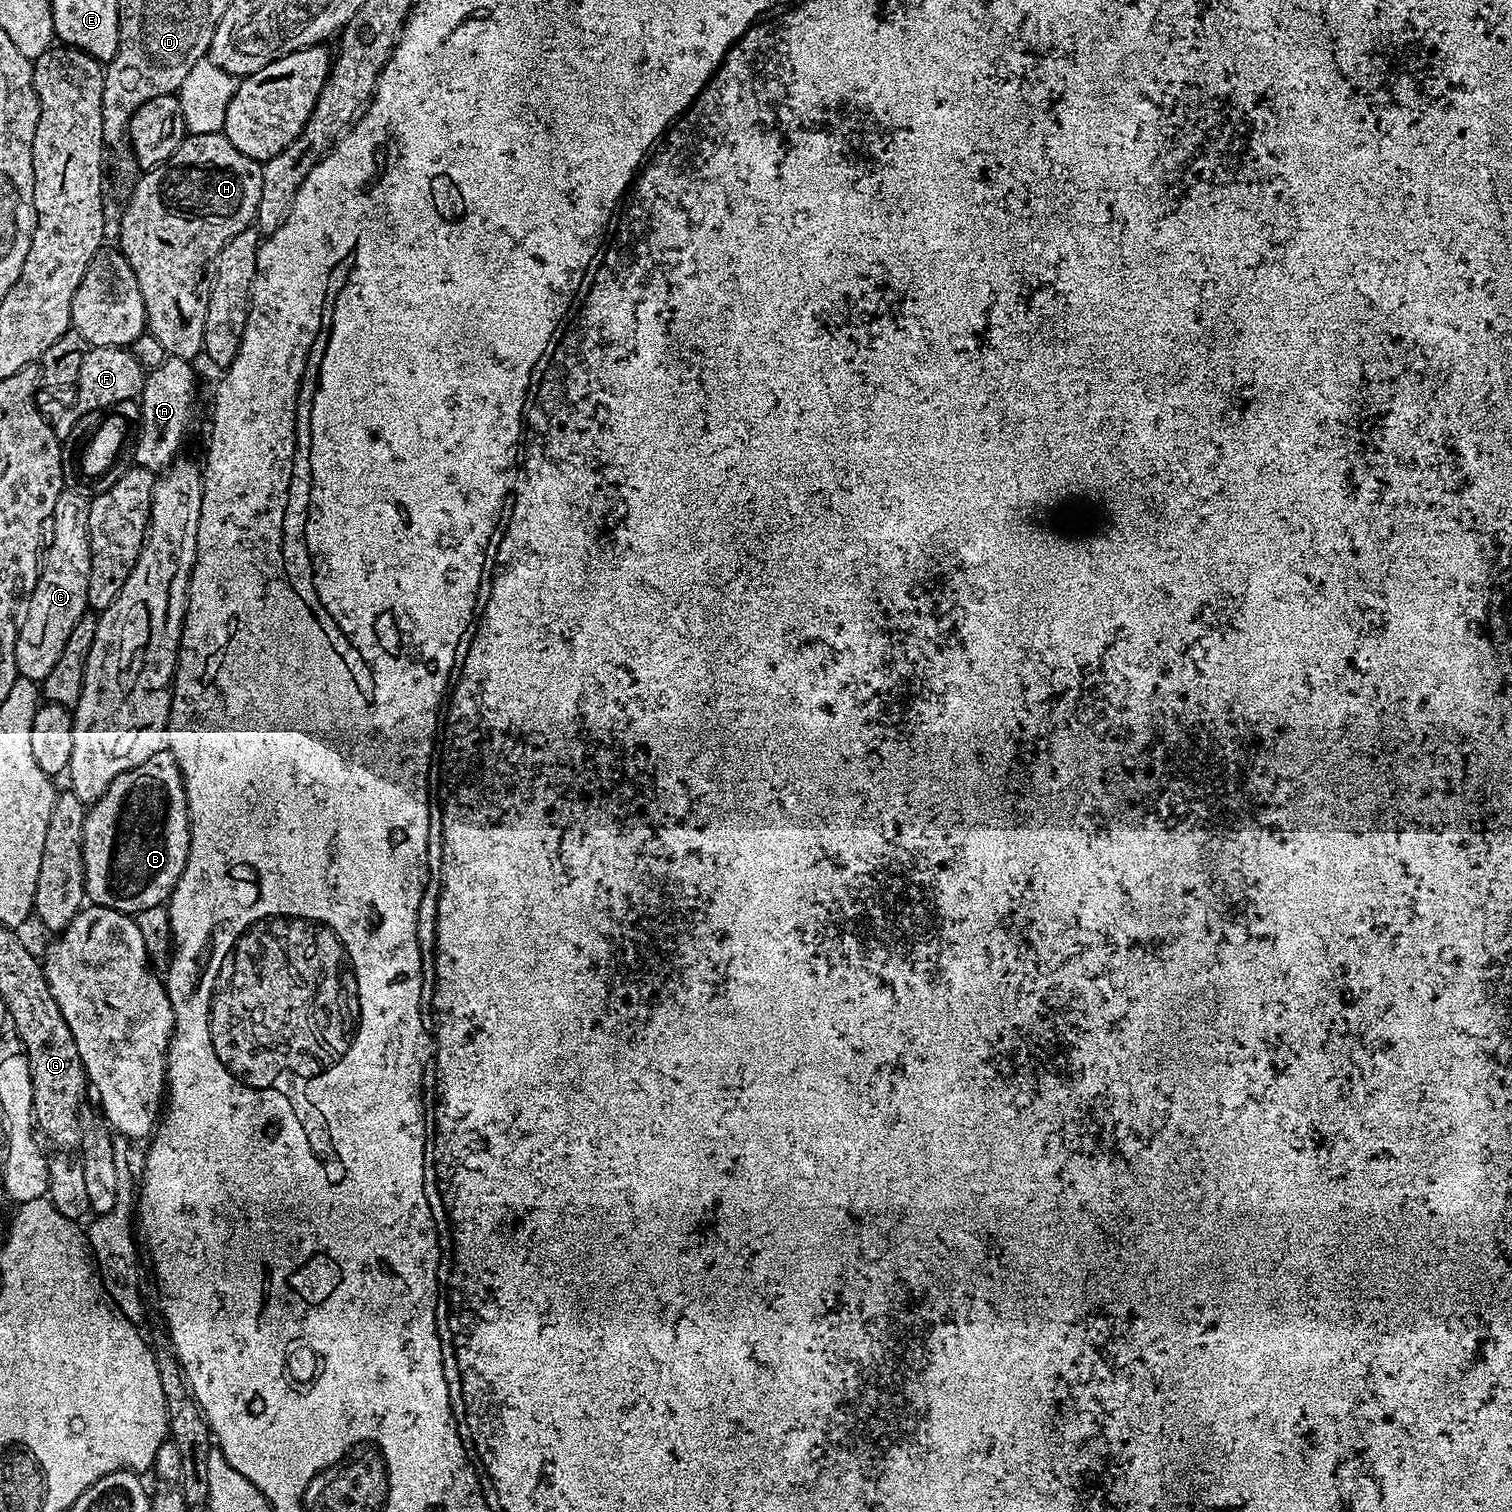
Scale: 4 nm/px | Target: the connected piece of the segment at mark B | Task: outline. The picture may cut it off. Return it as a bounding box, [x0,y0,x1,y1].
[82,752,190,914]

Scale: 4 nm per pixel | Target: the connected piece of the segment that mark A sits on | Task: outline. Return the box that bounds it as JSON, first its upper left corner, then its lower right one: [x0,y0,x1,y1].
[134,356,196,474]

